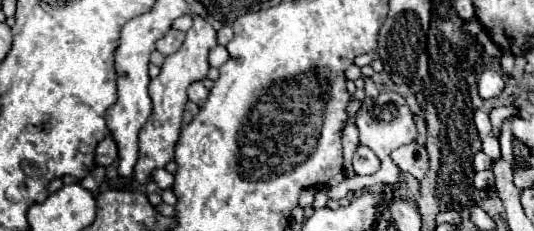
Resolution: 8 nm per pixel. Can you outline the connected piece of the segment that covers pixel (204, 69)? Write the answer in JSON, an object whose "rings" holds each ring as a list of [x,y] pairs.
{"rings":[[[194,16],[192,28],[186,32],[186,40],[180,46],[178,52],[166,56],[164,66],[160,68],[160,74],[150,80],[148,92],[152,98],[152,114],[148,122],[140,130],[140,156],[134,168],[134,178],[142,184],[146,184],[152,176],[154,168],[164,168],[172,158],[174,158],[174,146],[180,136],[182,128],[182,114],[184,106],[188,102],[186,90],[192,82],[204,80],[208,74],[208,52],[216,46],[216,30],[212,28],[210,22],[206,22],[202,16]]]}

